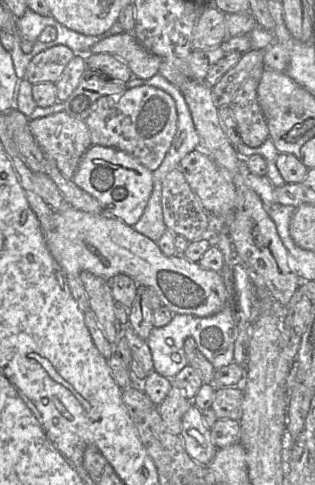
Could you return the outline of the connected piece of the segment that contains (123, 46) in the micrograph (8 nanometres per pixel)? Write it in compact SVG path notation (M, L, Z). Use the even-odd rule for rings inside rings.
M132 32L112 35L94 44L88 54L106 53L128 66L133 77L149 79L158 73L161 59L144 49Z

